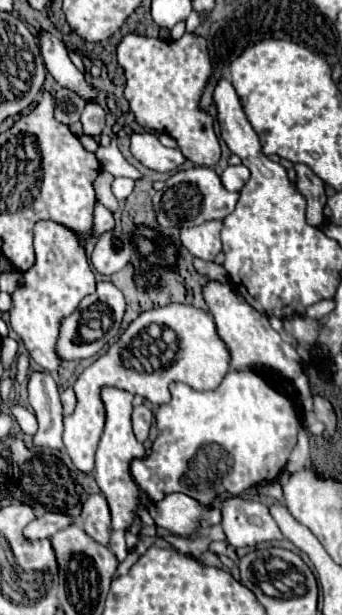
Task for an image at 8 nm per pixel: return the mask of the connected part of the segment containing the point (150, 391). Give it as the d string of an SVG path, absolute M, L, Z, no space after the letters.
M167 304L161 308L153 308L147 312L141 312L127 328L125 332L109 346L109 350L99 356L75 382L75 394L77 394L77 408L71 416L67 416L65 432L63 432L63 444L73 460L73 464L83 472L93 472L93 458L95 450L105 426L105 404L101 400L101 388L115 386L121 390L127 390L129 394L139 394L147 398L151 404L167 404L169 402L169 382L179 380L195 390L215 390L223 376L229 372L229 352L225 350L225 344L217 338L215 322L209 312L203 312L195 306L185 304Z

